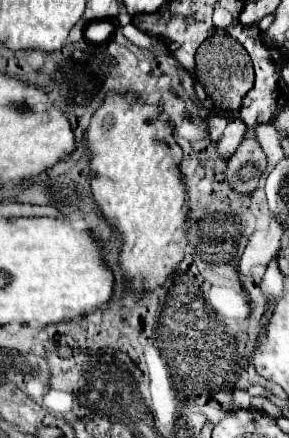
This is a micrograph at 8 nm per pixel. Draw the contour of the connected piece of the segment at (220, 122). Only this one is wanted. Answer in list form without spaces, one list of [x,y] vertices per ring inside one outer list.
[[[219,112],[219,114],[215,114],[215,116],[209,118],[209,134],[211,134],[213,142],[217,142],[221,138],[225,126],[227,126],[227,116],[225,114]]]

